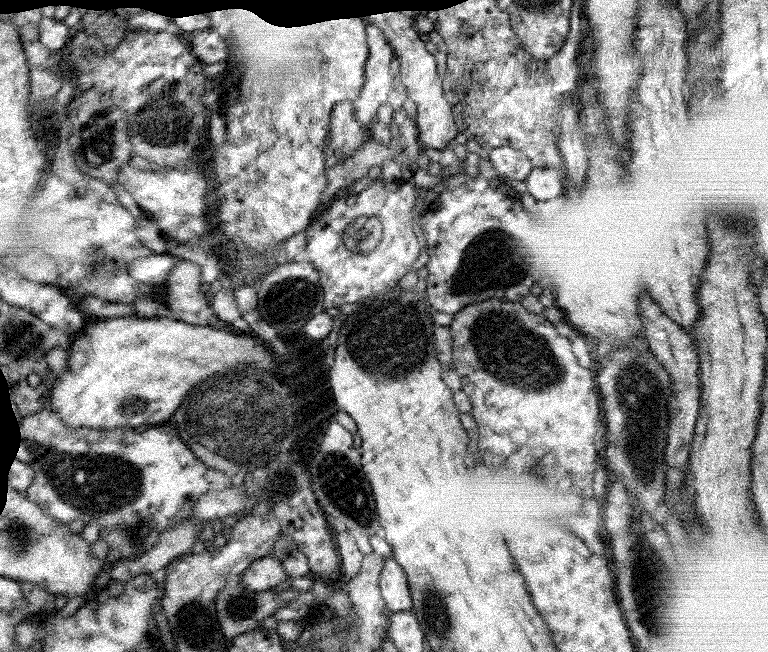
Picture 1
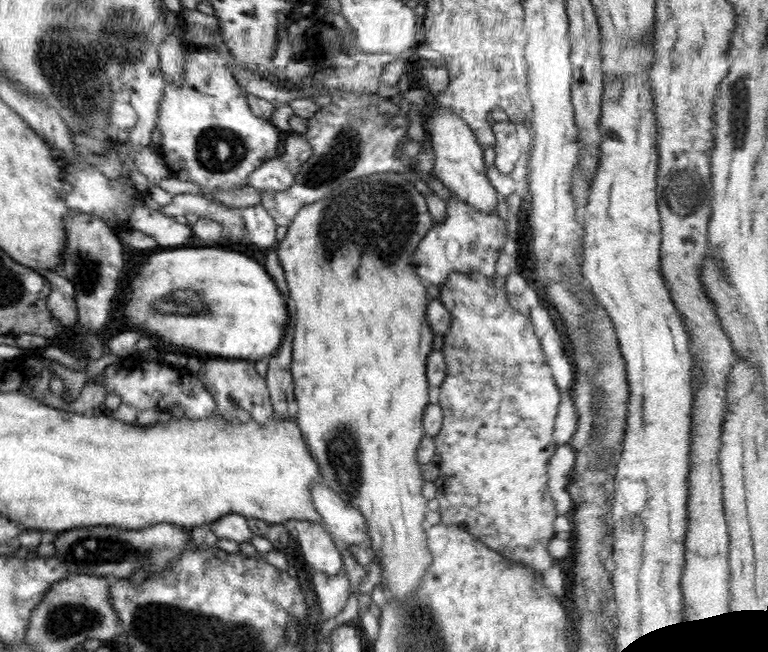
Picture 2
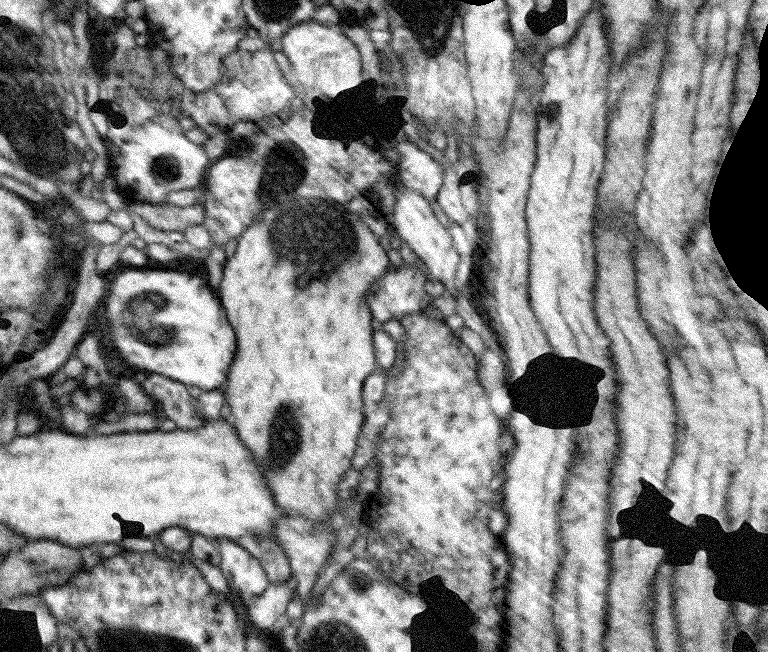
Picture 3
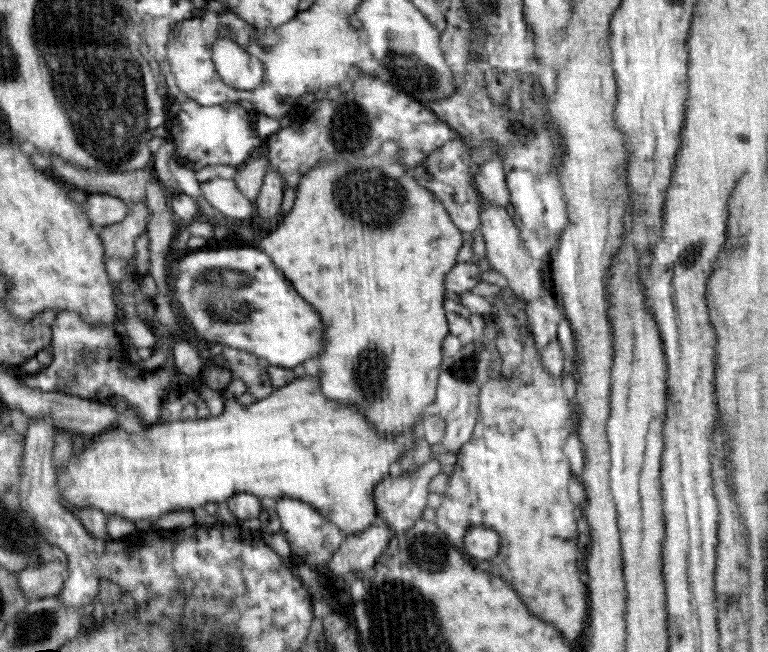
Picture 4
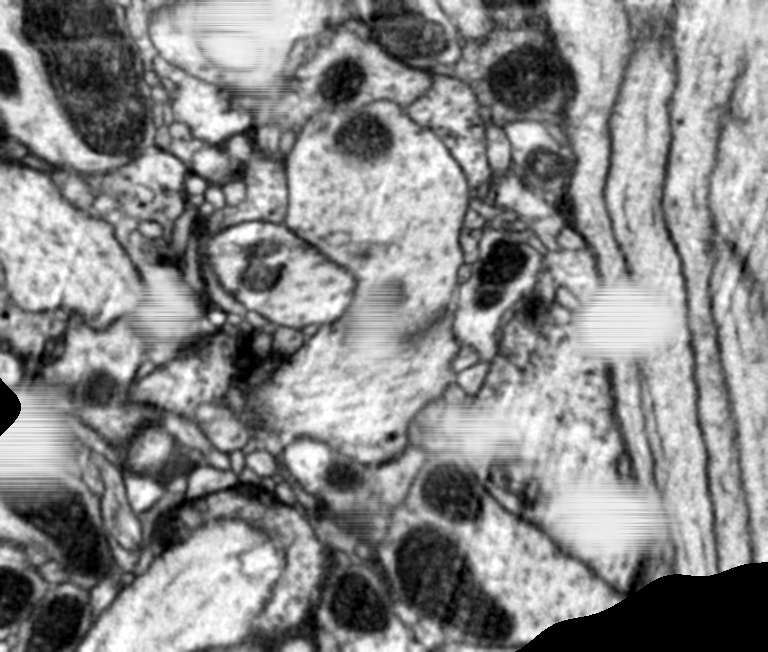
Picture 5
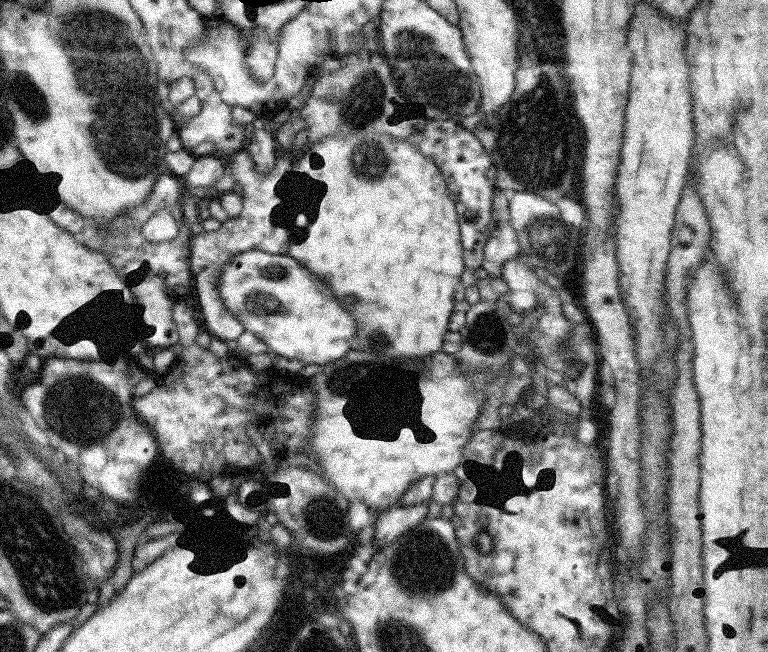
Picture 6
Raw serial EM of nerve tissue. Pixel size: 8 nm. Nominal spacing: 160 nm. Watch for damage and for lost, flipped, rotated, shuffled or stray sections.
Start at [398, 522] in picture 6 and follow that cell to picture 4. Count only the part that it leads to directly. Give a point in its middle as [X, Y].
[360, 552]

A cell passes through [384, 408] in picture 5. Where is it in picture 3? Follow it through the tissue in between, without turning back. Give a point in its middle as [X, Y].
[210, 484]

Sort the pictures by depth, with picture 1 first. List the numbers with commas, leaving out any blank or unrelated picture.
1, 2, 3, 4, 5, 6

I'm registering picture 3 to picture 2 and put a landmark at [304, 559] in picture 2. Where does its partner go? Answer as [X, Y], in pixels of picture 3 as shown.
[233, 583]

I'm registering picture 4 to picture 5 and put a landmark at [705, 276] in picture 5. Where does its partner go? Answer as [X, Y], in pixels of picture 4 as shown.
[693, 356]

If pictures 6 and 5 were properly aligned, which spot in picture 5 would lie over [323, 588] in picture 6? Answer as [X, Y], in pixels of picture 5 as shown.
[346, 537]

